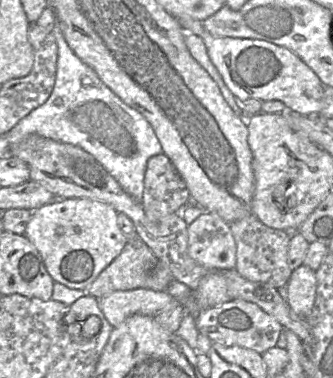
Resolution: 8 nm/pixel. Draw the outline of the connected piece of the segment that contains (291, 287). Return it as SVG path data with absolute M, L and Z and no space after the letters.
M305 265L294 269L285 285L284 297L290 309L306 318L314 305L317 288L315 271Z

